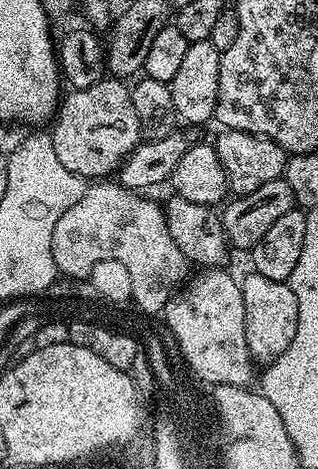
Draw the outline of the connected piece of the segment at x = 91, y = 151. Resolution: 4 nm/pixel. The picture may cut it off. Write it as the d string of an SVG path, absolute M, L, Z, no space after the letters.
M103 78L88 89L69 91L58 105L52 126L50 135L58 162L85 178L111 177L108 175L113 175L142 142L132 90L123 79Z

